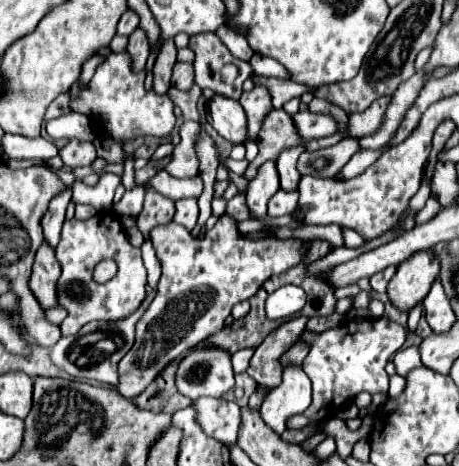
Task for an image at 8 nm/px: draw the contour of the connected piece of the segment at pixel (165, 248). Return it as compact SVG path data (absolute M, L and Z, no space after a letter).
M223 213L219 215L215 227L211 231L205 231L203 237L193 237L189 230L173 221L165 225L157 225L153 231L149 231L151 243L157 243L157 259L161 261L163 275L157 285L157 295L145 309L143 317L137 321L135 327L135 343L131 351L121 359L119 363L119 385L117 391L129 399L137 397L153 379L181 353L189 351L193 345L205 341L213 333L221 331L225 325L225 319L229 317L233 305L239 301L249 299L255 295L265 283L265 279L271 279L273 275L281 275L281 271L287 271L289 267L295 267L305 259L305 247L309 247L309 239L299 239L299 237L289 237L289 239L279 239L273 235L275 227L265 227L263 233L267 237L263 239L249 239L237 229L237 221Z

